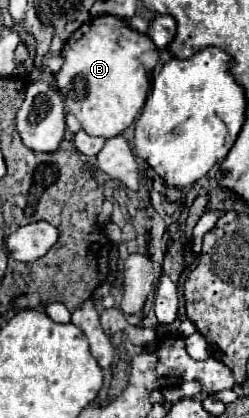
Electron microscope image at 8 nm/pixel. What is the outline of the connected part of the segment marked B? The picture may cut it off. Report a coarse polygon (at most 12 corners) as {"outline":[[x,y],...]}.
{"outline":[[116,16],[68,38],[66,112],[108,140],[134,124],[158,48]]}

